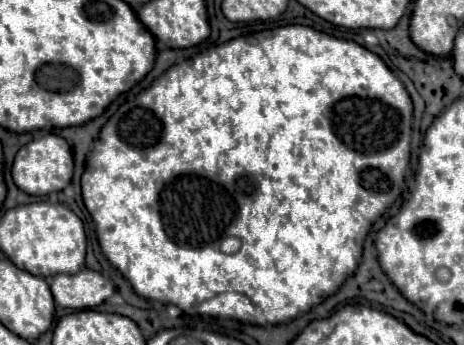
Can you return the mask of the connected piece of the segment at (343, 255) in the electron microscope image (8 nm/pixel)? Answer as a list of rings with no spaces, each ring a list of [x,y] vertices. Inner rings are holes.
[[[305,25],[259,31],[249,37],[237,37],[223,45],[212,46],[169,67],[149,89],[139,93],[133,101],[123,103],[115,115],[109,117],[105,123],[105,135],[101,129],[93,143],[93,151],[87,157],[87,165],[81,175],[83,203],[95,223],[97,239],[105,257],[115,269],[121,271],[121,275],[133,285],[135,293],[143,299],[175,305],[189,315],[229,317],[251,325],[285,323],[333,295],[357,269],[363,239],[371,223],[381,217],[401,193],[409,165],[411,115],[413,105],[403,83],[375,53],[355,41],[337,39]],[[231,235],[239,237],[243,245],[237,253],[225,255],[219,251],[219,245]]]

